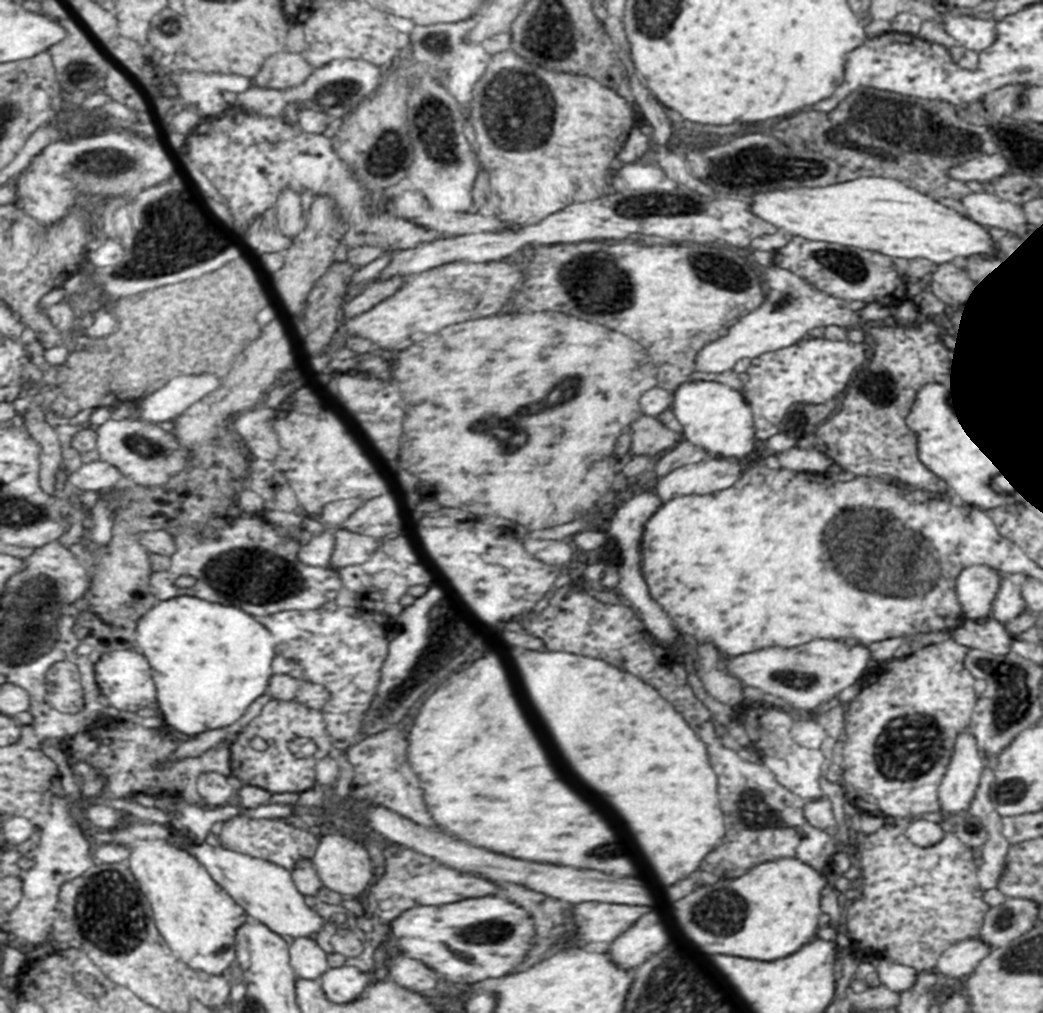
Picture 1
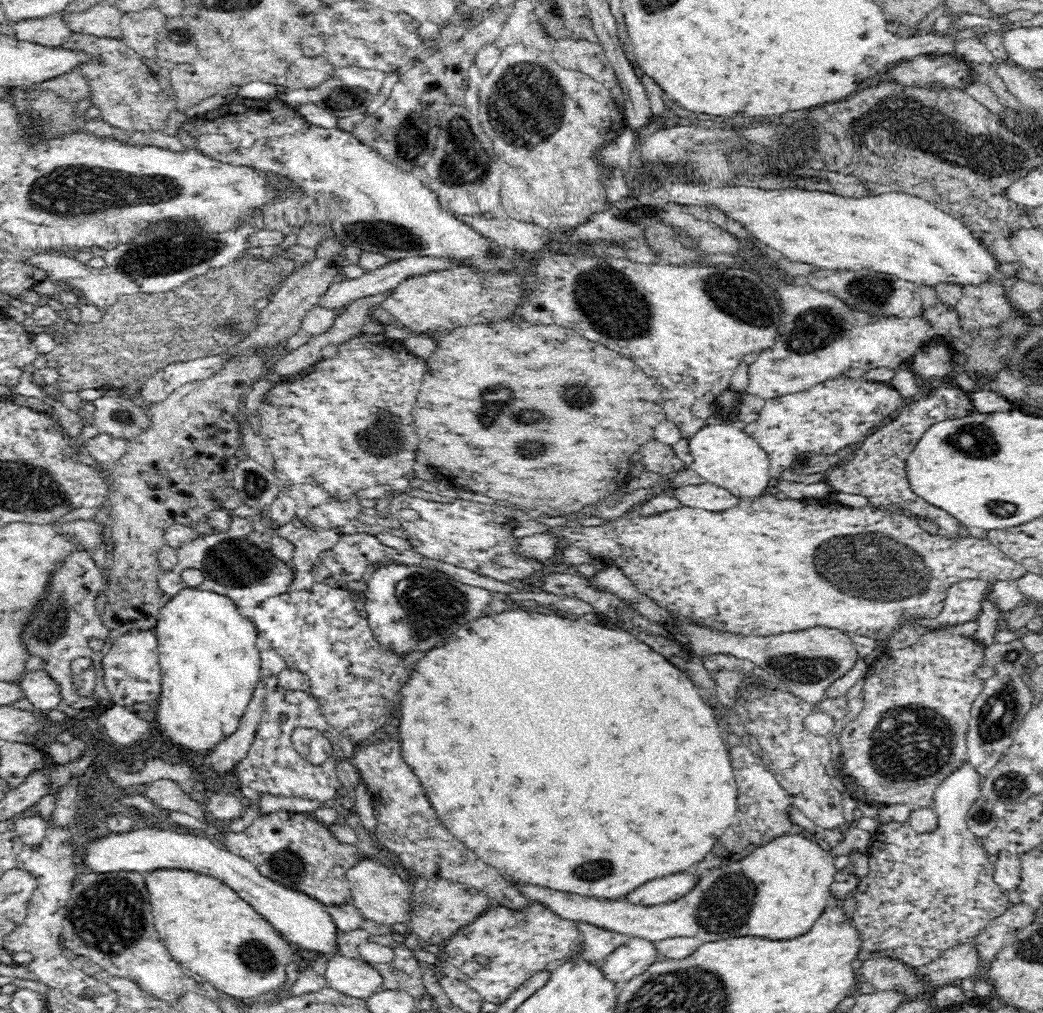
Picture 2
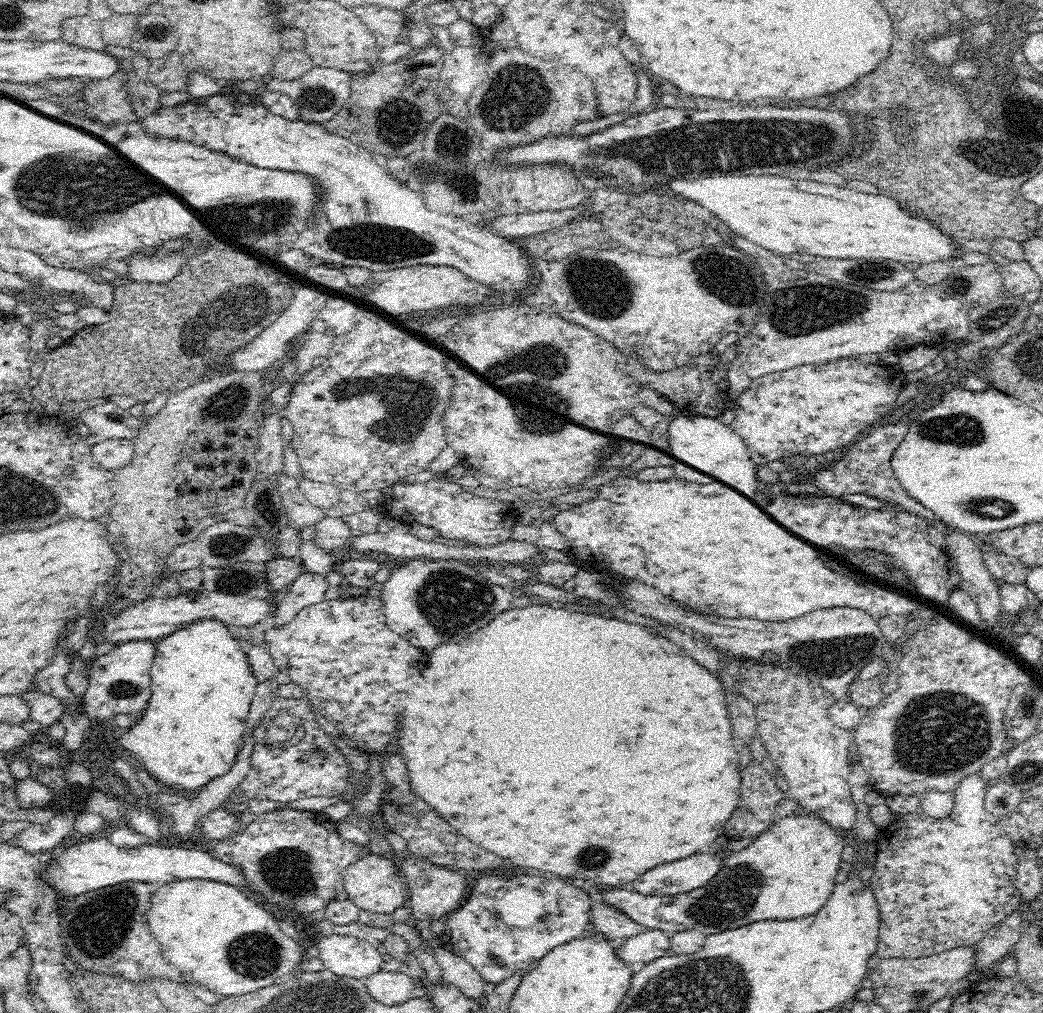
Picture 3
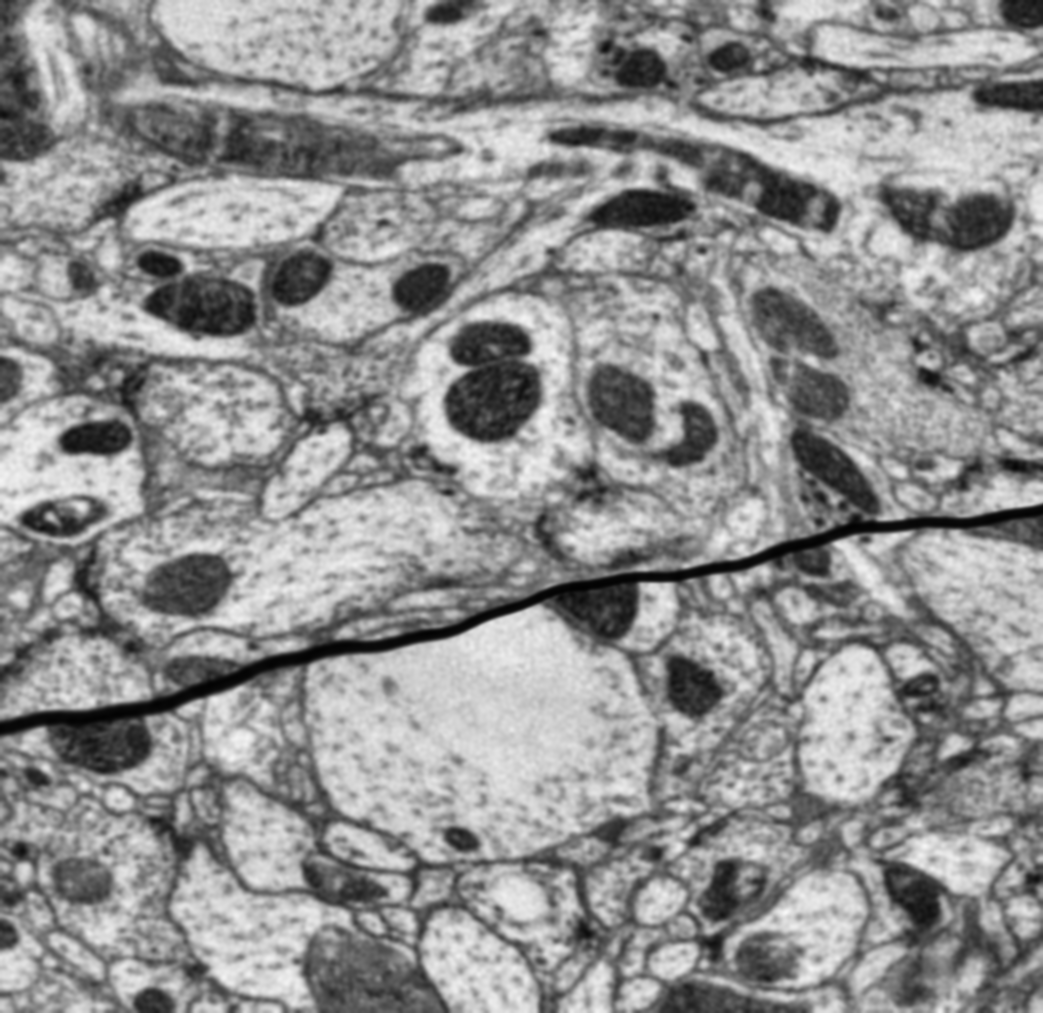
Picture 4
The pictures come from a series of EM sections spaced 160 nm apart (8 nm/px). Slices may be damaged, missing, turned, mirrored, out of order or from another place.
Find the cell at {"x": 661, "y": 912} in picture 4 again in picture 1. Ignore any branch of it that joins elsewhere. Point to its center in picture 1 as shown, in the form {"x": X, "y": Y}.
{"x": 343, "y": 866}

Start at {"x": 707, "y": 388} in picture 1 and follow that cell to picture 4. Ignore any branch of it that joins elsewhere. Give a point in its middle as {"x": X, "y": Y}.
{"x": 314, "y": 456}

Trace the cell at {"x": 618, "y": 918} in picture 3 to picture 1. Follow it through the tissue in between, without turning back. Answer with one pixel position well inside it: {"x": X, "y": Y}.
{"x": 604, "y": 922}

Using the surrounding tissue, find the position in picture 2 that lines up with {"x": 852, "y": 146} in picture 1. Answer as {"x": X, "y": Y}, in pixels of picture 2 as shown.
{"x": 874, "y": 154}

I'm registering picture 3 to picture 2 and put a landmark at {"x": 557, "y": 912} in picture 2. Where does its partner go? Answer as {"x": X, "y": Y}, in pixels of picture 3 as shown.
{"x": 554, "y": 897}

